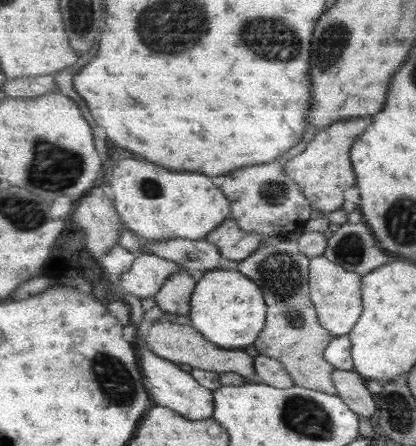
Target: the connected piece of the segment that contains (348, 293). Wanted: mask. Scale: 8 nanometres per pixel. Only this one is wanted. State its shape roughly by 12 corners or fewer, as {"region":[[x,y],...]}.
{"region":[[324,255],[310,262],[320,322],[349,336],[364,310],[362,275]]}

